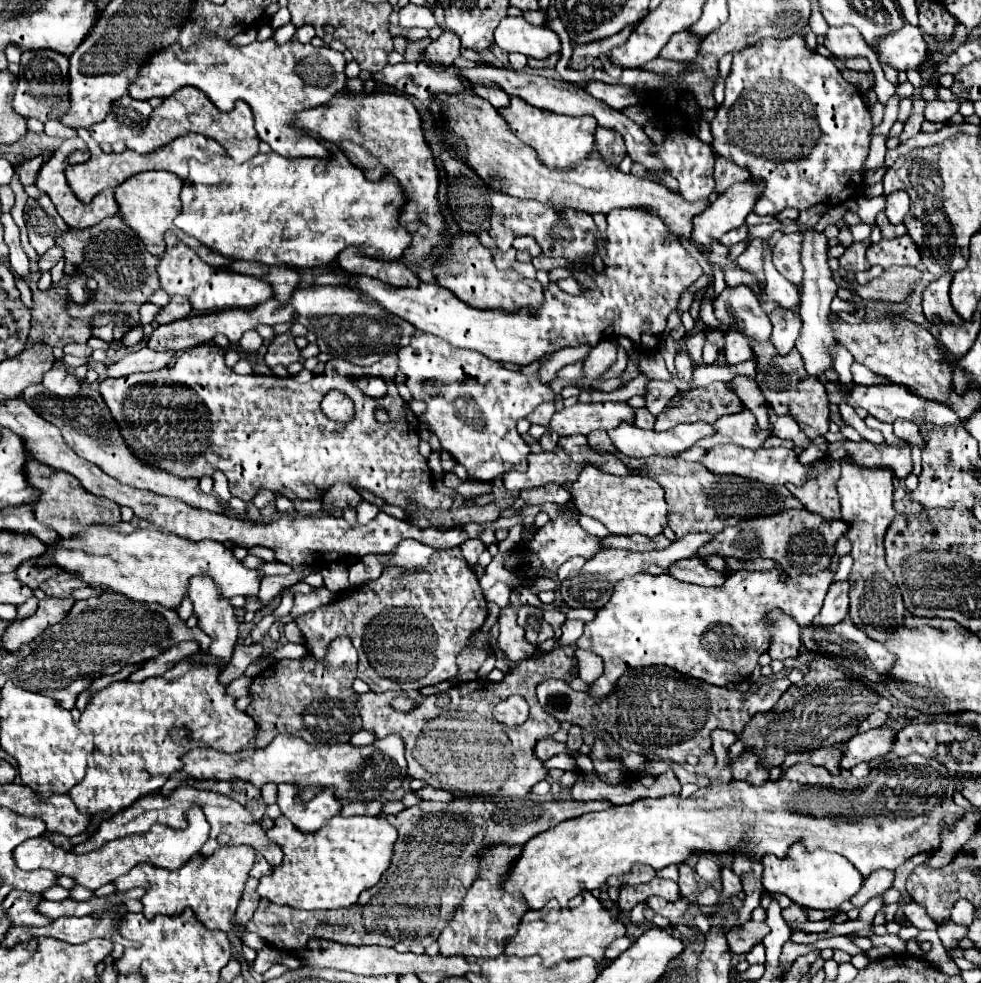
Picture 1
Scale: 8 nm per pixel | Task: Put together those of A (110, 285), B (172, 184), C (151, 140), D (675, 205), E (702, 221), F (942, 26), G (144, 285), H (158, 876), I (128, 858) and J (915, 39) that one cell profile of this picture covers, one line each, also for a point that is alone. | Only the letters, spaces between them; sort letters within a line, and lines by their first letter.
A G
B
C
D
E
F
H
I
J

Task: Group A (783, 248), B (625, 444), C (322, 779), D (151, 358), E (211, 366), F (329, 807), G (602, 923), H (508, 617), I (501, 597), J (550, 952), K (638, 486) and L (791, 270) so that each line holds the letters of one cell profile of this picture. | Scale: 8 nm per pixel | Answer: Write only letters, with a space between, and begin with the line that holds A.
A L
B
C
D
E
F
G J
H
I
K

